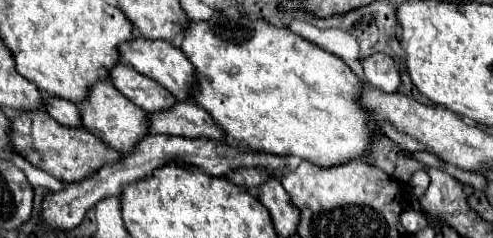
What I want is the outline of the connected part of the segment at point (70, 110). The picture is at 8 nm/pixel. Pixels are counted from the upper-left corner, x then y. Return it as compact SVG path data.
M45 95L45 103L47 103L49 115L55 121L59 121L67 127L83 127L81 117L79 117L79 107L75 103L59 99L59 97L51 97L51 95Z

